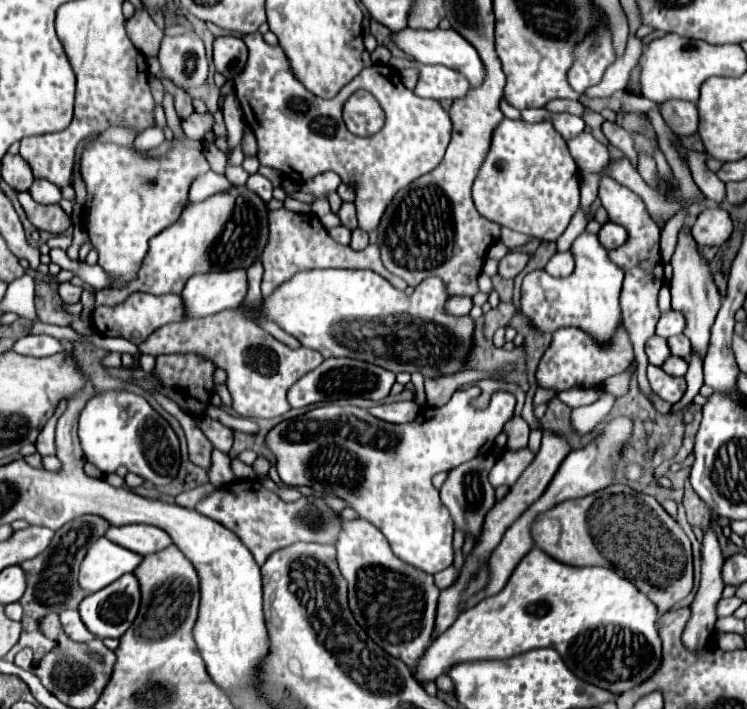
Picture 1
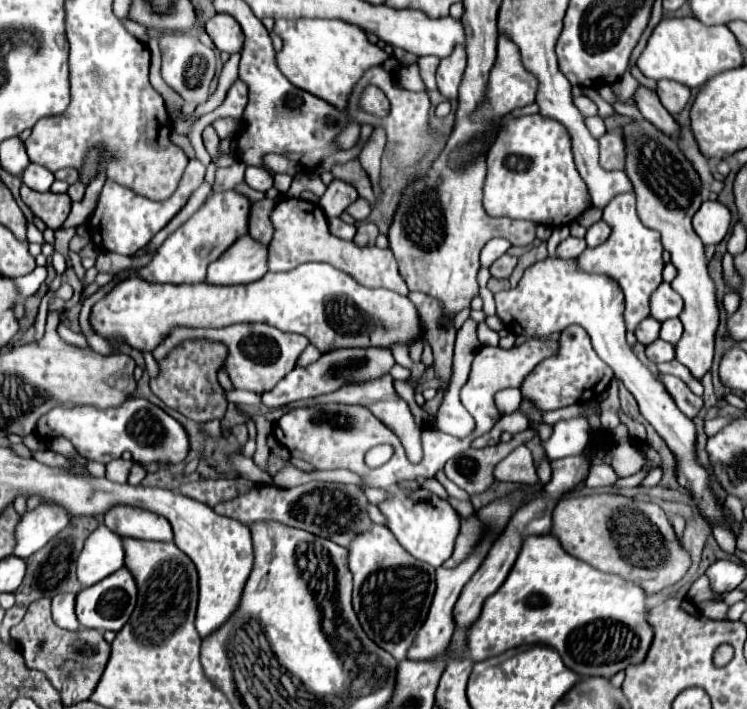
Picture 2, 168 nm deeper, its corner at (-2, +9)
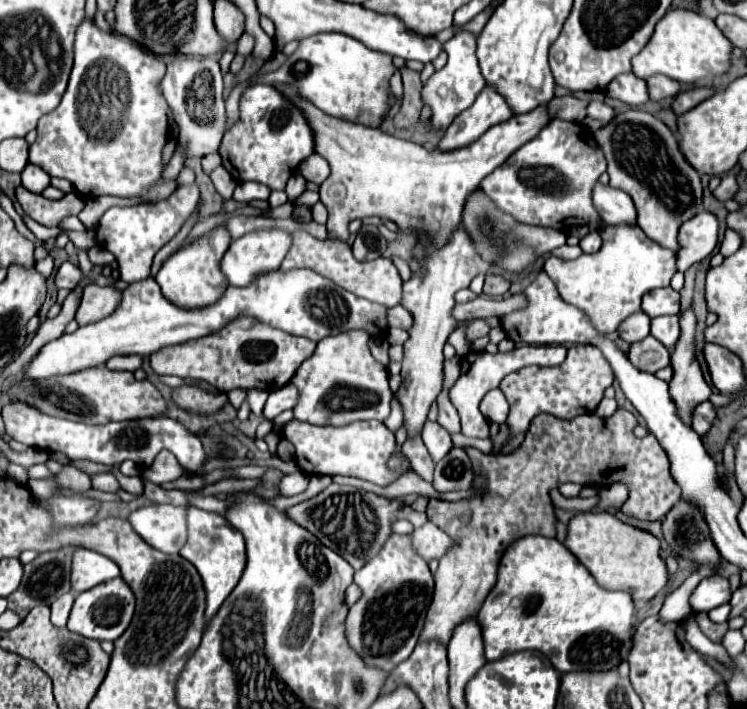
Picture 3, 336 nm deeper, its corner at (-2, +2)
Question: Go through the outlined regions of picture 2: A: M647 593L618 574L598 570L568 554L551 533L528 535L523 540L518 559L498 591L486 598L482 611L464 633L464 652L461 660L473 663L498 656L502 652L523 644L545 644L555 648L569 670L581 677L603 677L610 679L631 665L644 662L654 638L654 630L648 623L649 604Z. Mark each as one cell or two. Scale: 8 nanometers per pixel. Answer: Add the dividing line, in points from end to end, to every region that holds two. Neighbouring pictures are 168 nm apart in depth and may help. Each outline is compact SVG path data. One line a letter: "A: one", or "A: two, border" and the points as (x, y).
A: one

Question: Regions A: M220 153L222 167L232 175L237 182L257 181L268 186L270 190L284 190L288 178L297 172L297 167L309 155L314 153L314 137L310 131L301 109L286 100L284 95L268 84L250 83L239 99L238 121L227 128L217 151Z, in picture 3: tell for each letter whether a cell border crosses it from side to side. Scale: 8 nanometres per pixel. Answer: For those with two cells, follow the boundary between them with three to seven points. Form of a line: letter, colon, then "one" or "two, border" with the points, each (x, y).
A: one

